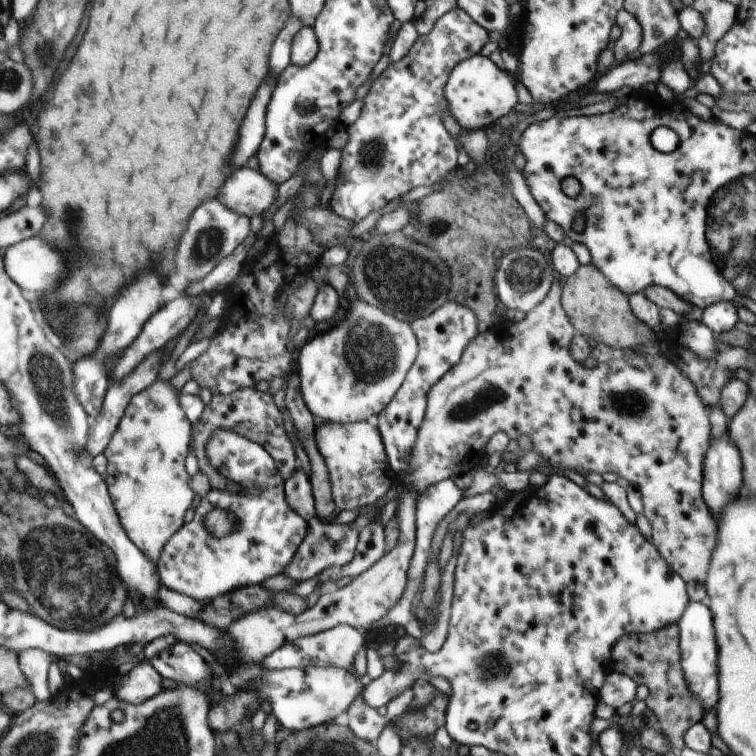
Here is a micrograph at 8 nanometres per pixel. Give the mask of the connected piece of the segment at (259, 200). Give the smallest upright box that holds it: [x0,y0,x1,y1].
[222,167,277,216]

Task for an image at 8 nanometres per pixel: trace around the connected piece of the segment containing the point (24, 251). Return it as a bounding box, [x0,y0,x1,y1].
[3,236,68,292]

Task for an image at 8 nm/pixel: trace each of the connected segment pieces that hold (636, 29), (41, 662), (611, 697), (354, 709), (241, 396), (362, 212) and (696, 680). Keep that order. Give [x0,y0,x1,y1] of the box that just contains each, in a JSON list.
[[614,8,642,63],[18,649,61,701],[599,670,637,709],[346,696,388,743],[191,387,300,494],[328,8,489,224],[679,601,718,711]]

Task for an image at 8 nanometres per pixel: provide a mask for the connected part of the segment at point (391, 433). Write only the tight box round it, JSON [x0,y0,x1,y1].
[377,300,479,476]

